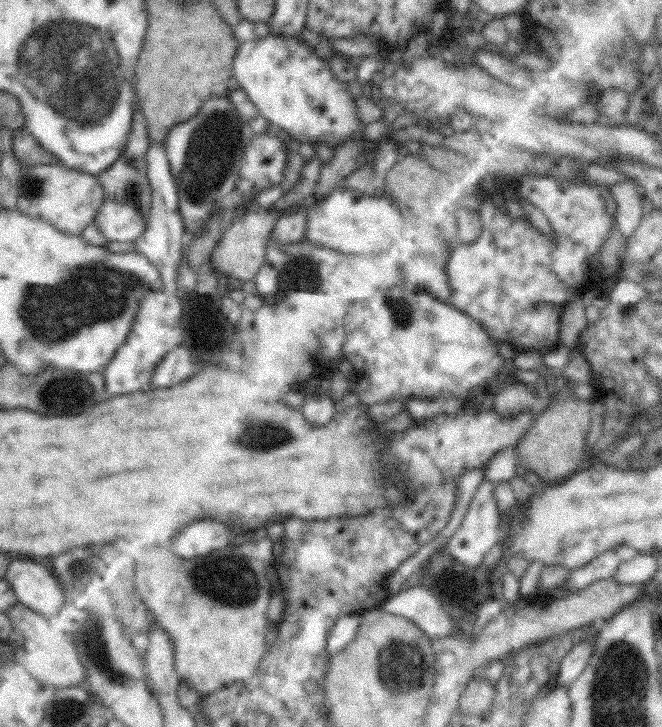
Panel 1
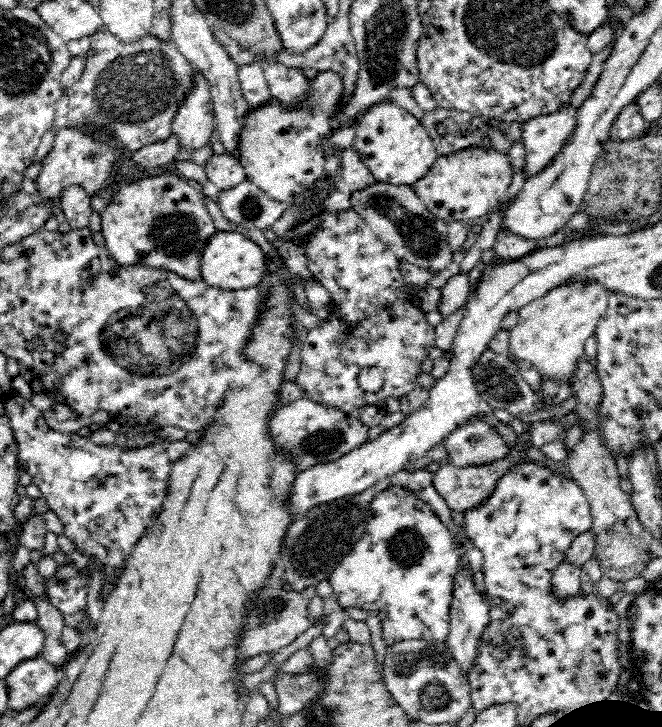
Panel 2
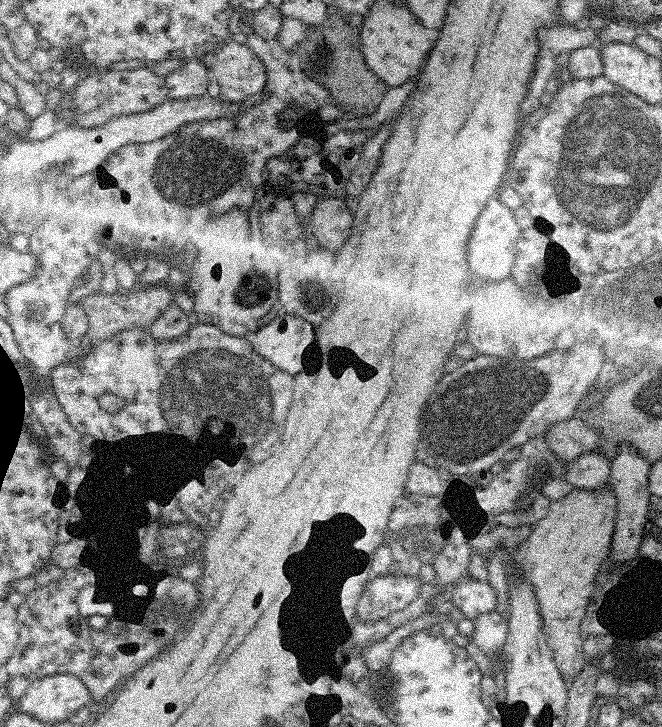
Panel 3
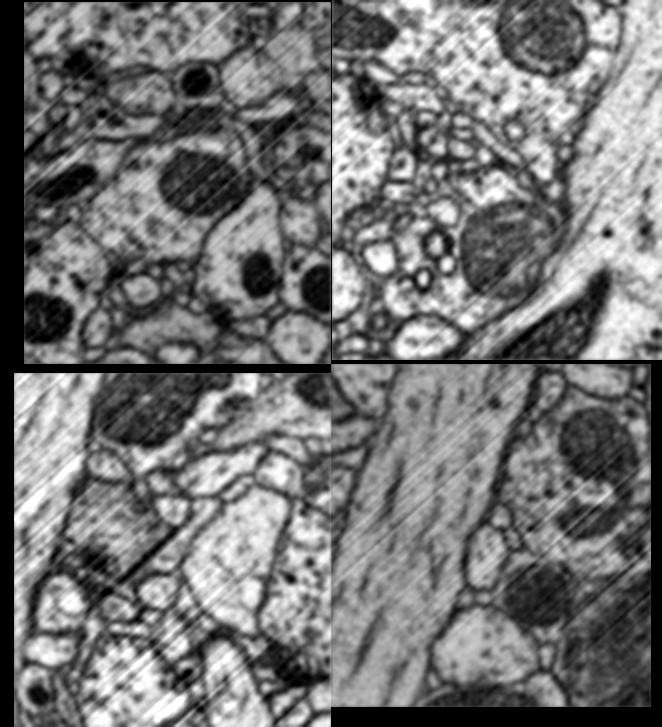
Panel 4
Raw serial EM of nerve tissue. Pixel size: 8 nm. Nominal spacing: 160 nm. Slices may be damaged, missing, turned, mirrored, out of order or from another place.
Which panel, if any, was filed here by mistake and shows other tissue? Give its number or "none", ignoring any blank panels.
1

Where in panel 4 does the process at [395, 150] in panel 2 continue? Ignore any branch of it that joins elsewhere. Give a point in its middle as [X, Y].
[489, 549]

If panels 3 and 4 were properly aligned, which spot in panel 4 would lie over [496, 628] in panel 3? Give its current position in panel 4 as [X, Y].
[186, 614]

